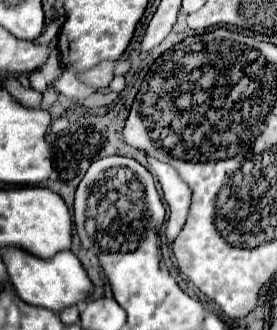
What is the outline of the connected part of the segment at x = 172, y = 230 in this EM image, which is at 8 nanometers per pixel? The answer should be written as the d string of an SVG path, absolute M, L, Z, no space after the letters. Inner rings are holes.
M146 154L146 160L152 166L152 172L156 174L158 182L162 186L162 196L164 196L166 204L170 206L170 216L166 220L164 234L166 234L168 242L174 242L176 236L180 234L182 226L184 226L186 216L188 216L190 188L186 186L186 182L178 176L178 172L170 164L160 162L148 154Z

